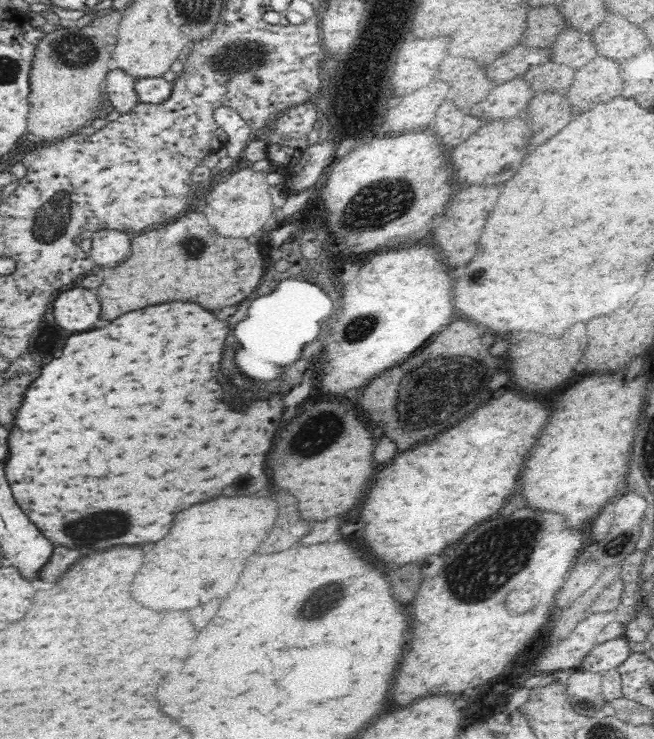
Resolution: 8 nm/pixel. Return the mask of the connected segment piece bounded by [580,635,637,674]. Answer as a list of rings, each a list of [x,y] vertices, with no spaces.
[[[624,635],[610,639],[610,642],[603,642],[596,650],[592,650],[580,668],[601,674],[616,670],[636,648]]]

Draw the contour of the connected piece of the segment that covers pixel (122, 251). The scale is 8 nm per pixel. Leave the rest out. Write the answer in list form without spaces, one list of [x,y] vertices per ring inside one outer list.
[[[100,230],[89,235],[90,257],[96,261],[99,269],[110,269],[120,266],[132,255],[133,236],[119,230]]]

